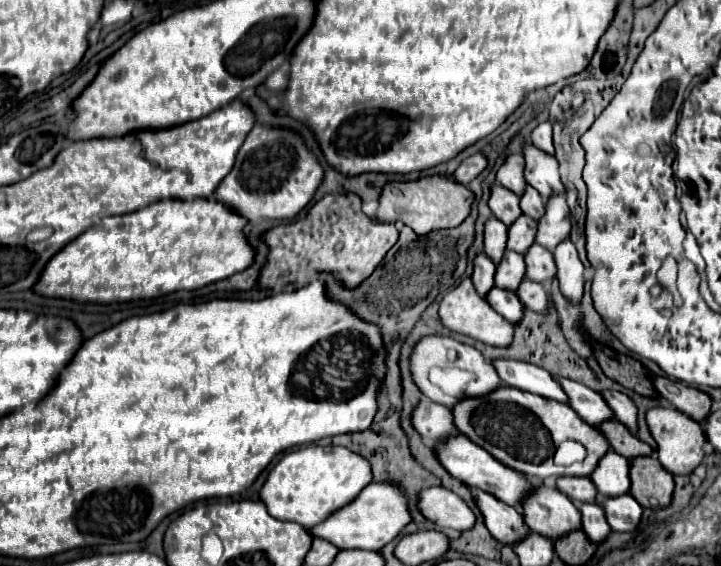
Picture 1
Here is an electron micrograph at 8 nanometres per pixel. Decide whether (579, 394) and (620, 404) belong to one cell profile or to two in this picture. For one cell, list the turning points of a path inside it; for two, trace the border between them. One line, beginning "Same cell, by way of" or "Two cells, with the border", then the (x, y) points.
Two cells, with the border (599, 392), (599, 394), (604, 398), (604, 401), (606, 401), (606, 403), (608, 404), (608, 407), (610, 407), (610, 409), (612, 410), (614, 418)

